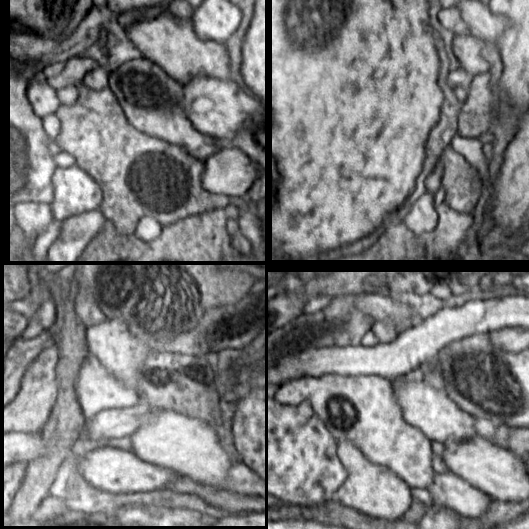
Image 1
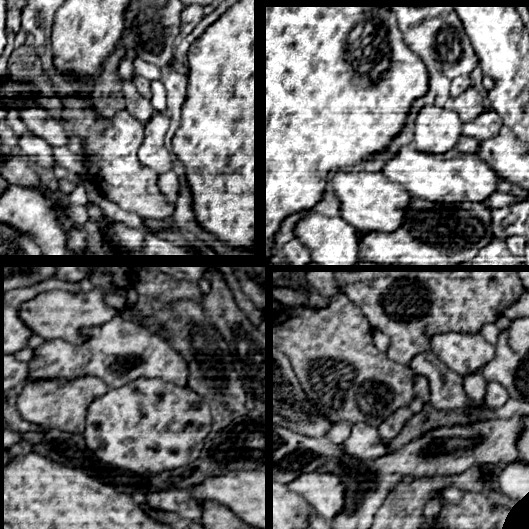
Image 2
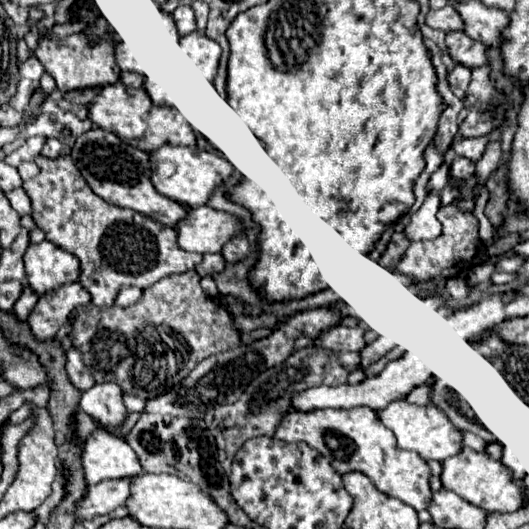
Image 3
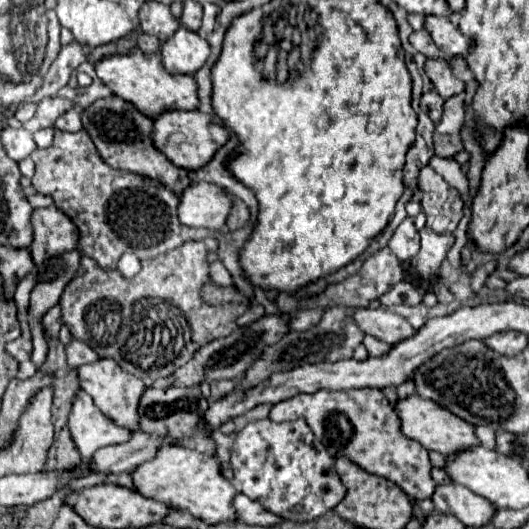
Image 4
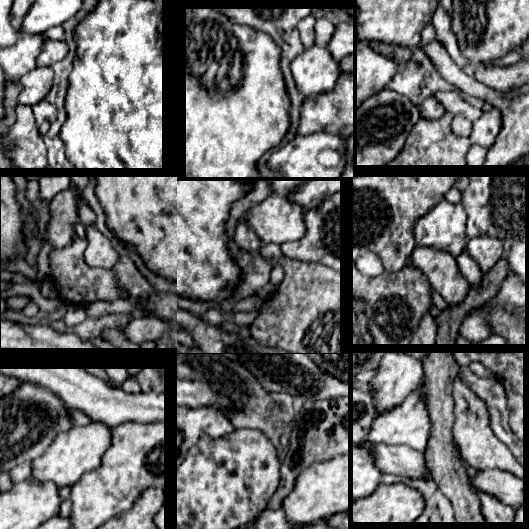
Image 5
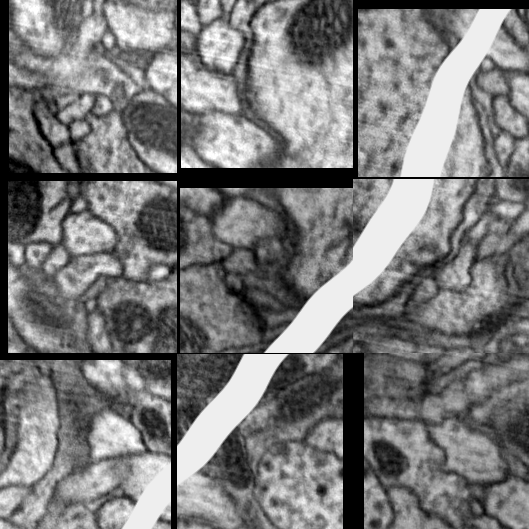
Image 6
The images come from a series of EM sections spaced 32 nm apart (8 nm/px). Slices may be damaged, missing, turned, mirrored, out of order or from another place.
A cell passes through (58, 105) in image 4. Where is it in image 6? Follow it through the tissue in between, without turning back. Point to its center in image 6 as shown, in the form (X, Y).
(77, 111)

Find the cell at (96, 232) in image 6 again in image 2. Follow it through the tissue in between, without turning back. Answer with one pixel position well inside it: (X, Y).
(465, 354)

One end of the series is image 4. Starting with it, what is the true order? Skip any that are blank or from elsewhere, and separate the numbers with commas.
4, 1, 5, 3, 6, 2

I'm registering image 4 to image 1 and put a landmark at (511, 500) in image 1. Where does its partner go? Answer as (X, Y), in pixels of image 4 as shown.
(511, 505)

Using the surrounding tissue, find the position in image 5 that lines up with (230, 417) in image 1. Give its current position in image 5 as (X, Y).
(279, 461)

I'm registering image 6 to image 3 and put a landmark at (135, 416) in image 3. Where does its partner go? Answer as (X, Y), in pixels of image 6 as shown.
(140, 396)

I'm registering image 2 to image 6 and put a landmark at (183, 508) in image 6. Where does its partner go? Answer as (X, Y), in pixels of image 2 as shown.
(240, 510)

